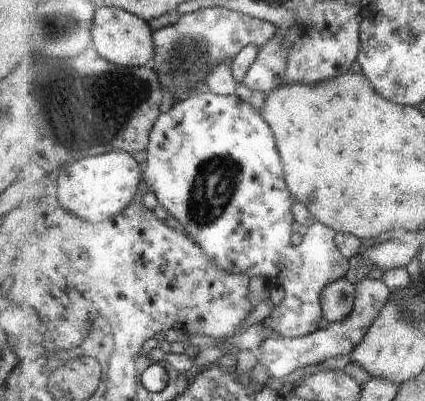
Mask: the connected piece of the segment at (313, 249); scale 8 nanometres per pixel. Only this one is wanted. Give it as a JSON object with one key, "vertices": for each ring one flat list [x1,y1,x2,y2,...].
{"vertices":[[203,88,198,92,194,92,186,99,178,100,174,107,168,112,162,113,158,119,158,124,155,125,154,131,151,132,151,143,148,149,148,160,145,162,145,181,149,188,156,194,158,201,166,208,168,213,176,217,184,226,184,229,191,234,195,241,207,253,207,257,211,258,219,269,226,269,231,273,247,273,249,277,263,277,269,283,279,283,285,289,285,301,281,305,275,305,272,312,263,321,265,327,287,336,287,338,302,338,315,333,321,327,323,321,324,309,322,307,323,291,331,283,347,277,347,273,351,271,351,265,354,260,345,257,345,253,341,251,341,247,337,245,338,231,325,225,323,222,317,222,313,227,308,227,303,235,302,242,295,246,293,245,293,224,298,222,295,218,295,203,299,203,297,195,290,189,290,183,287,181,287,171,285,163,283,163,282,153,278,147,278,140,275,137,274,129,271,129,271,124,263,117,261,110,255,109,251,103,243,101,237,95,227,95,215,93,213,90]]}

